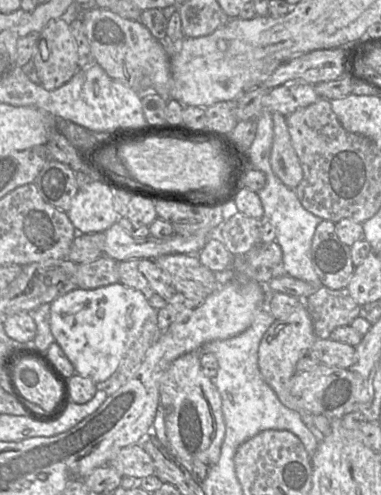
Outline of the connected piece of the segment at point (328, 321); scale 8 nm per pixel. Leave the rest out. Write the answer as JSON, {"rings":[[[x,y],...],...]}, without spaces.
{"rings":[[[321,286],[304,301],[312,320],[316,338],[328,339],[339,326],[350,325],[359,316],[360,305],[347,288],[330,289]]]}

